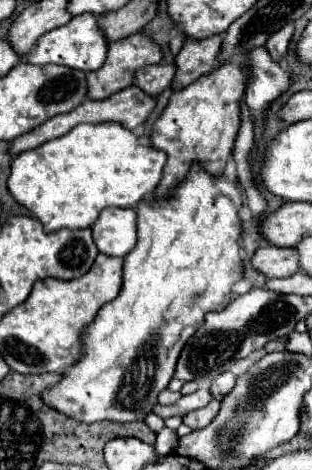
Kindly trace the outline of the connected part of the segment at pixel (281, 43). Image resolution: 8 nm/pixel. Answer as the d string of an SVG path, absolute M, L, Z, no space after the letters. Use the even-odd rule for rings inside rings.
M286 24L284 28L280 28L274 34L270 34L270 38L266 42L266 50L270 52L270 56L274 56L274 60L282 60L286 56L292 34L294 34L294 26L292 24Z

